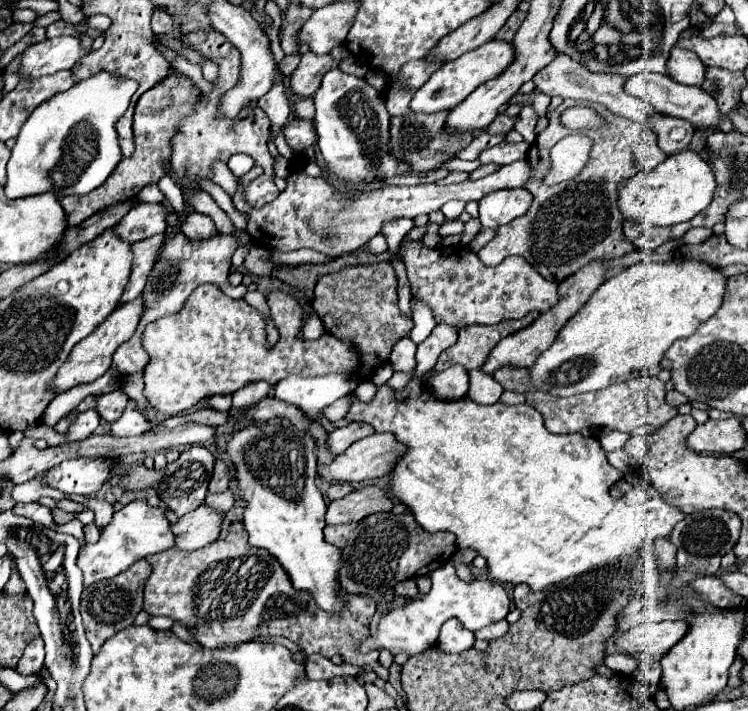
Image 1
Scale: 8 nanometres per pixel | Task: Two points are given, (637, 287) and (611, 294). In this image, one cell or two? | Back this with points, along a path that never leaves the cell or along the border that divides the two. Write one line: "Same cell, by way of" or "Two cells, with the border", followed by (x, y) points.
Same cell, by way of (627, 303)

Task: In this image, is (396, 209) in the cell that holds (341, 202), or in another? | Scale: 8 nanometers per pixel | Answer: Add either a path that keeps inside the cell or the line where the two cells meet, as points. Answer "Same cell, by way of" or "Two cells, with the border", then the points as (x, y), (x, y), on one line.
Same cell, by way of (381, 210)

